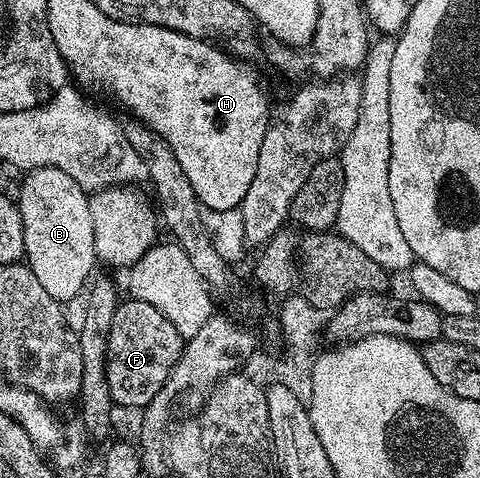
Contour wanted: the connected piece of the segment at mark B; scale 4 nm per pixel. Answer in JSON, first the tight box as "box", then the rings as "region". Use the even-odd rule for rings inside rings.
{"box":[17,167,97,303],"region":[[[57,167],[29,169],[22,177],[17,204],[23,224],[25,264],[55,301],[68,303],[79,292],[79,296],[84,292],[92,276],[91,268],[97,265],[88,190],[73,183],[73,179]]]}

